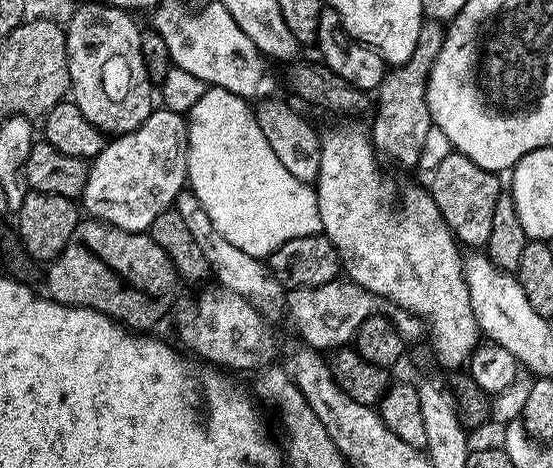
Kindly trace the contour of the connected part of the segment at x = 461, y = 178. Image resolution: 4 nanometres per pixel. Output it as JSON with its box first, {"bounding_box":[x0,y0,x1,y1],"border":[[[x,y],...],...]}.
{"bounding_box":[429,151,504,251],"border":[[[452,151],[448,159],[440,162],[440,167],[432,170],[429,177],[430,197],[436,203],[436,207],[440,207],[440,215],[454,232],[455,238],[463,246],[471,245],[469,248],[474,251],[485,247],[488,235],[492,232],[492,215],[496,211],[496,199],[504,193],[503,182],[502,185],[498,182],[499,174],[472,163],[472,159],[468,159],[463,153]]]}

